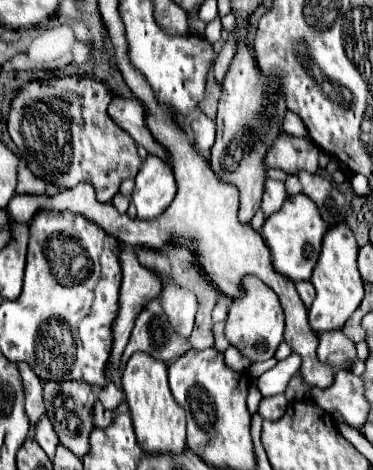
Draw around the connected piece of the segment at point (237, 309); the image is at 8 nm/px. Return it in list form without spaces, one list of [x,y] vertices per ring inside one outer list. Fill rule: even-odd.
[[[256,278],[244,280],[244,296],[240,300],[234,300],[226,318],[226,338],[228,342],[240,350],[242,356],[246,356],[250,362],[268,360],[276,354],[278,344],[282,342],[284,334],[284,312],[280,308],[278,296],[266,286],[260,284]]]

